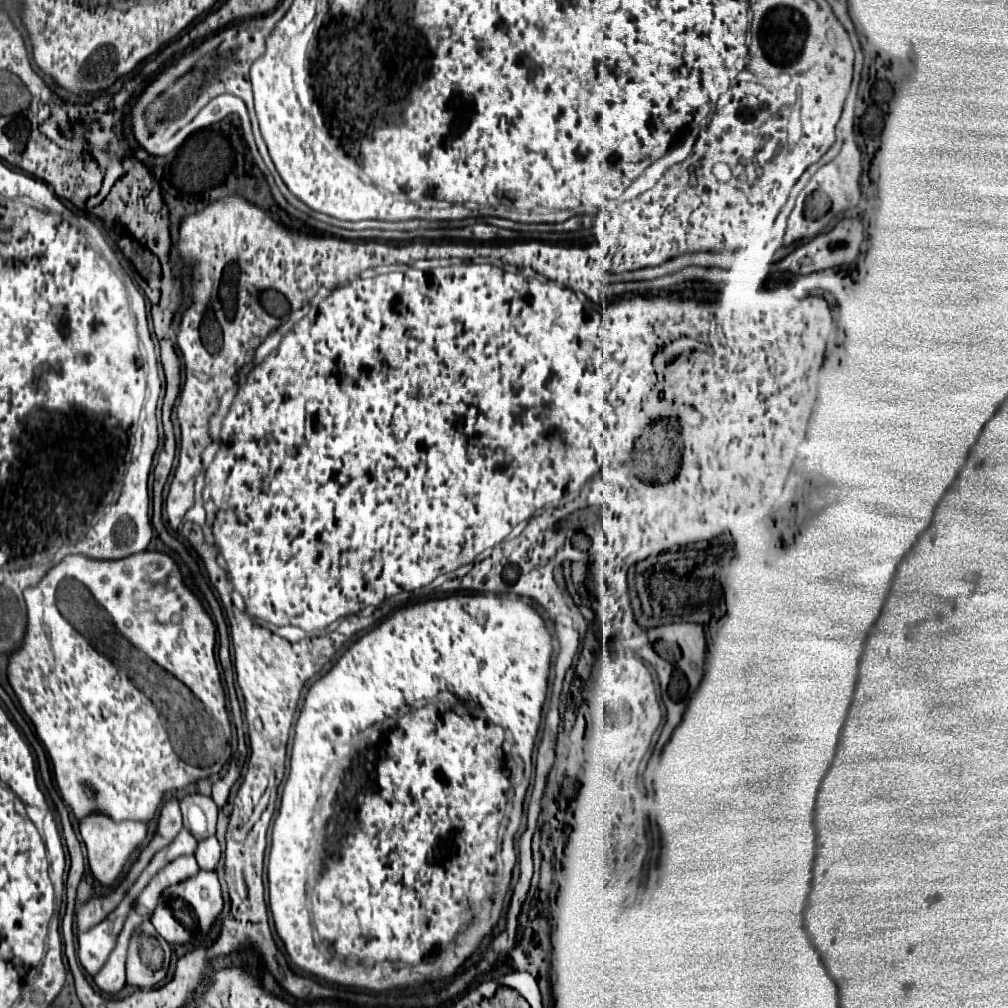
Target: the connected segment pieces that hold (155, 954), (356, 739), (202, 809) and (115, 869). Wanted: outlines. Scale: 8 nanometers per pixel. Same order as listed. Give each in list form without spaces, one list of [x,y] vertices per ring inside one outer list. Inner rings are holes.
[[[145,922],[133,936],[127,956],[127,984],[135,988],[157,986],[169,970],[171,946]]]
[[[489,592],[489,594],[485,594],[485,593],[473,593],[473,594],[459,594],[459,593],[456,593],[456,594],[451,594],[451,595],[448,595],[448,596],[445,596],[445,597],[442,597],[442,598],[432,598],[432,600],[427,600],[427,602],[419,602],[419,604],[413,604],[413,606],[405,606],[405,608],[401,608],[401,610],[397,610],[397,612],[395,612],[395,614],[393,614],[393,616],[389,616],[389,618],[387,618],[387,620],[385,620],[385,622],[381,622],[381,624],[379,624],[379,626],[375,626],[375,628],[373,628],[373,630],[369,630],[369,632],[367,632],[367,634],[363,634],[363,636],[361,636],[361,638],[359,638],[359,640],[357,640],[357,642],[353,642],[353,644],[351,644],[351,646],[349,646],[349,648],[347,648],[347,650],[345,650],[345,652],[343,652],[343,654],[341,654],[341,658],[339,658],[339,660],[337,660],[337,662],[335,662],[335,664],[333,664],[333,668],[331,668],[331,670],[329,670],[329,672],[327,672],[327,674],[323,674],[323,676],[321,676],[321,678],[319,678],[319,680],[317,680],[317,682],[315,682],[315,684],[313,684],[313,686],[311,686],[311,688],[309,688],[309,690],[307,690],[307,696],[305,696],[305,702],[303,702],[303,708],[301,708],[301,712],[299,712],[299,718],[297,718],[297,724],[295,724],[295,738],[293,738],[293,748],[291,748],[291,764],[289,764],[289,776],[287,776],[287,782],[285,782],[285,786],[283,786],[283,794],[281,794],[281,806],[279,806],[279,814],[277,814],[277,818],[275,818],[275,822],[273,822],[273,832],[271,832],[271,850],[269,850],[269,862],[267,862],[267,880],[269,880],[269,910],[271,910],[271,916],[273,916],[273,922],[275,922],[275,930],[277,930],[277,934],[279,934],[279,938],[281,938],[281,940],[283,940],[283,944],[285,944],[285,952],[287,952],[287,956],[289,956],[289,960],[291,960],[291,962],[293,962],[293,964],[295,964],[295,966],[297,966],[297,968],[301,968],[301,970],[303,970],[303,972],[307,972],[307,974],[311,974],[311,976],[315,976],[315,978],[319,978],[319,980],[325,980],[325,982],[331,982],[331,983],[332,983],[332,984],[341,984],[341,986],[355,986],[355,988],[364,988],[364,989],[360,989],[360,990],[364,990],[364,991],[365,991],[365,990],[367,990],[367,991],[368,991],[368,992],[371,992],[371,993],[381,993],[381,992],[387,992],[387,991],[391,991],[391,990],[393,990],[393,989],[399,989],[399,988],[404,988],[404,987],[406,987],[406,986],[419,986],[419,984],[423,984],[423,982],[433,982],[433,980],[443,980],[443,978],[449,978],[449,976],[453,976],[453,974],[455,974],[455,970],[457,970],[457,968],[459,968],[459,966],[461,966],[461,964],[463,964],[463,962],[465,962],[465,960],[467,960],[467,958],[469,958],[469,956],[471,956],[471,954],[473,954],[473,952],[475,952],[475,950],[477,950],[477,948],[479,948],[479,944],[481,944],[481,940],[483,940],[483,938],[485,938],[485,936],[487,936],[487,934],[491,934],[491,930],[493,930],[493,926],[495,926],[495,924],[497,924],[497,922],[499,922],[499,914],[501,914],[501,904],[503,904],[503,898],[505,898],[505,896],[506,896],[506,893],[507,893],[507,891],[508,891],[508,889],[509,889],[509,887],[510,887],[510,882],[511,882],[511,878],[512,878],[512,872],[513,872],[513,869],[514,869],[514,867],[515,867],[515,865],[516,865],[516,863],[517,863],[517,854],[516,854],[516,852],[515,852],[515,848],[514,848],[514,840],[515,840],[515,835],[516,835],[516,833],[517,833],[517,831],[518,831],[518,829],[519,829],[519,822],[521,822],[521,808],[523,808],[523,796],[525,796],[525,790],[527,790],[527,776],[525,776],[525,770],[523,770],[523,766],[525,766],[525,752],[527,752],[527,764],[529,764],[529,772],[531,772],[531,752],[533,752],[533,744],[535,744],[535,736],[537,736],[537,730],[539,730],[539,724],[541,724],[541,710],[543,710],[543,702],[545,702],[545,696],[547,696],[547,678],[549,678],[549,664],[551,664],[551,652],[553,652],[553,644],[551,644],[551,636],[549,636],[549,632],[547,632],[547,626],[545,626],[545,620],[543,620],[543,618],[541,618],[541,614],[539,614],[539,612],[537,612],[537,610],[535,610],[535,606],[533,606],[533,604],[531,604],[531,600],[529,600],[529,598],[525,598],[525,596],[517,596],[517,594],[509,594],[509,596],[497,596],[497,594],[493,594],[493,592]],[[441,690],[451,690],[451,692],[453,692],[453,694],[455,694],[455,696],[457,696],[457,698],[459,698],[459,700],[461,700],[461,702],[457,702],[457,704],[455,704],[455,706],[445,706],[445,704],[443,704],[443,702],[433,702],[433,700],[435,700],[435,696],[437,696],[437,692],[441,692]],[[415,700],[427,700],[427,704],[425,704],[425,706],[421,706],[421,708],[409,708],[409,712],[405,712],[405,714],[403,714],[403,716],[399,716],[399,718],[397,718],[397,726],[395,726],[395,728],[383,728],[383,732],[381,732],[381,731],[380,731],[380,730],[379,730],[379,727],[375,727],[375,726],[373,726],[373,725],[382,725],[382,723],[383,723],[383,722],[384,722],[384,721],[378,721],[378,722],[377,722],[377,720],[383,720],[383,718],[387,718],[387,716],[395,716],[395,714],[397,714],[397,712],[399,712],[399,708],[403,708],[403,706],[407,706],[407,702],[415,702]],[[507,730],[509,730],[509,734],[511,734],[511,738],[513,738],[513,744],[515,744],[515,746],[517,746],[517,750],[515,750],[515,752],[517,752],[517,754],[521,754],[521,766],[517,766],[517,772],[519,772],[519,770],[521,770],[521,778],[519,778],[519,780],[517,780],[517,778],[515,778],[515,772],[513,772],[513,768],[511,768],[511,766],[509,766],[509,768],[507,768],[507,764],[505,764],[505,760],[507,760],[507,754],[509,754],[509,752],[511,752],[511,748],[513,748],[513,744],[511,744],[511,742],[509,742],[509,740],[507,740]],[[333,740],[339,740],[339,742],[341,742],[341,744],[340,744],[340,745],[341,745],[341,752],[342,752],[342,753],[343,753],[343,754],[347,754],[347,756],[346,756],[346,757],[343,757],[343,760],[340,760],[340,759],[339,759],[339,761],[347,761],[347,764],[343,764],[343,768],[341,768],[341,770],[343,770],[343,772],[341,772],[341,786],[339,786],[339,788],[337,788],[337,790],[335,790],[335,802],[333,802],[333,816],[331,816],[331,818],[329,818],[329,820],[327,820],[327,824],[329,824],[329,826],[327,826],[327,842],[331,842],[331,844],[329,844],[329,848],[331,848],[331,846],[335,846],[335,850],[333,850],[333,848],[331,848],[331,850],[329,850],[329,856],[327,856],[327,860],[325,860],[325,855],[324,855],[324,854],[325,854],[325,850],[307,850],[307,851],[309,851],[309,852],[306,852],[306,855],[309,855],[309,856],[310,856],[310,855],[311,855],[311,856],[314,856],[314,858],[312,858],[312,859],[314,859],[314,861],[312,861],[312,862],[307,862],[307,860],[301,860],[301,850],[305,850],[305,846],[307,846],[307,840],[309,840],[309,834],[313,834],[313,832],[309,832],[309,830],[313,830],[313,826],[311,826],[311,824],[309,824],[309,822],[311,822],[311,816],[313,816],[313,810],[315,810],[315,804],[317,804],[317,796],[319,796],[319,792],[321,792],[321,778],[323,778],[323,774],[325,774],[325,768],[327,768],[327,766],[329,766],[329,764],[331,764],[331,762],[333,762],[333,760],[335,760],[335,754],[333,754]],[[495,882],[503,882],[503,884],[501,884],[501,892],[499,892],[499,894],[497,894],[497,890],[495,890]],[[489,896],[491,896],[491,898],[493,898],[493,902],[495,902],[495,898],[497,898],[497,896],[499,896],[499,902],[497,902],[497,904],[495,904],[495,908],[493,908],[493,910],[489,910],[489,912],[487,912],[487,914],[485,914],[485,912],[483,912],[483,916],[479,916],[479,918],[475,918],[475,920],[473,920],[473,922],[471,922],[471,924],[467,924],[467,922],[469,922],[469,920],[471,920],[471,918],[473,918],[473,916],[477,916],[477,914],[479,914],[479,912],[481,912],[481,904],[483,904],[483,902],[489,902],[489,900],[487,900],[487,898],[489,898]],[[463,924],[467,924],[467,926],[465,926],[465,932],[463,932],[463,938],[461,938],[461,940],[457,940],[457,942],[453,942],[453,940],[455,940],[455,938],[457,938],[457,934],[459,934],[459,930],[461,930],[461,926],[463,926]],[[439,952],[441,952],[441,956],[445,956],[445,958],[433,958],[433,962],[431,962],[431,958],[429,958],[429,962],[421,962],[421,960],[423,960],[423,958],[425,958],[425,956],[437,956],[437,954],[439,954]]]
[[[191,794],[181,800],[181,812],[183,812],[183,826],[197,840],[205,840],[215,834],[217,806],[213,798],[207,798],[203,794]]]
[[[91,814],[87,816],[79,826],[81,838],[87,846],[87,860],[93,878],[101,886],[111,886],[121,876],[125,864],[129,862],[131,854],[141,848],[141,844],[147,838],[147,826],[143,822],[113,822],[111,818],[103,814]]]

